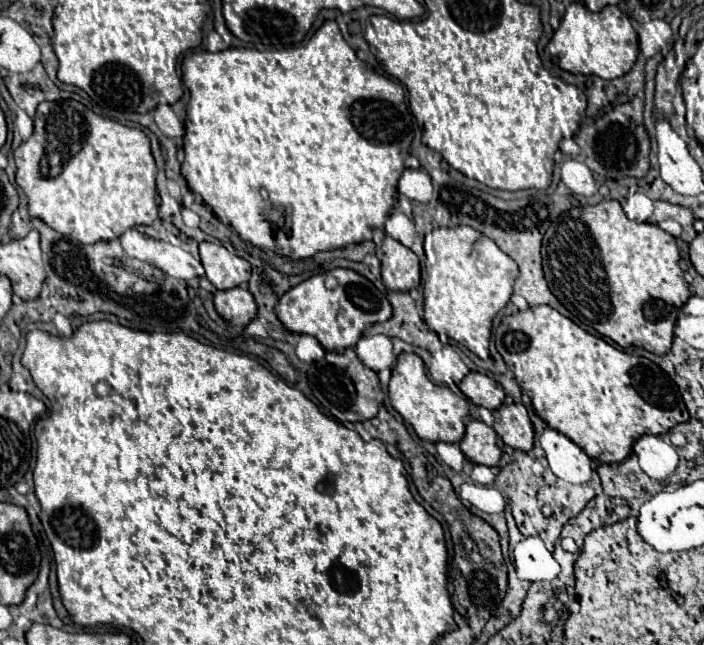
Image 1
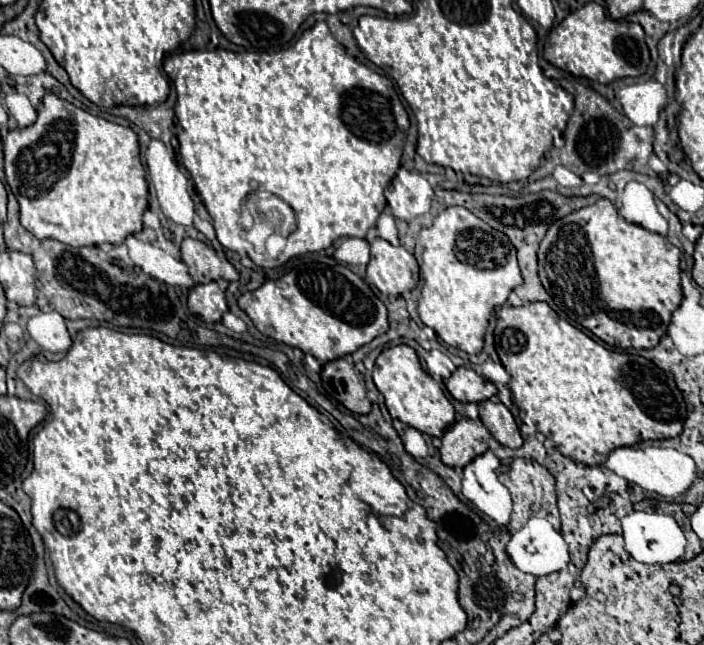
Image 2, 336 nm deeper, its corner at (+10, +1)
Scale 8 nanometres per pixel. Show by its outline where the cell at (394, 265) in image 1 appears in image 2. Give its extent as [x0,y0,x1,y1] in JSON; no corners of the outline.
[366,239,418,295]

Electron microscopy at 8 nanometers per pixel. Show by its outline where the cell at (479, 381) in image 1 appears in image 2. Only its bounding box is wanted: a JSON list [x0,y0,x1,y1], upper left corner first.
[446,367,496,403]

